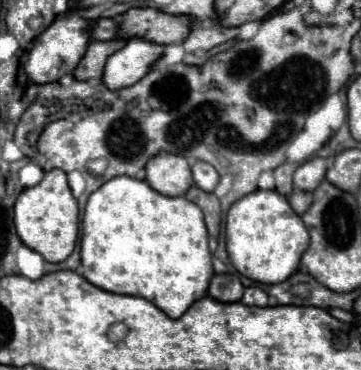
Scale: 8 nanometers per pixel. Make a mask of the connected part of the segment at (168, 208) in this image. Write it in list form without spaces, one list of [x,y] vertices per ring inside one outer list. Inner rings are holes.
[[[115,176],[89,196],[82,217],[79,273],[91,284],[115,294],[141,296],[153,302],[169,318],[183,316],[183,312],[195,300],[207,294],[209,282],[215,272],[211,264],[209,234],[203,222],[203,212],[199,210],[199,206],[195,206],[195,202],[189,202],[183,196],[163,196],[157,190],[153,190],[145,180]]]

